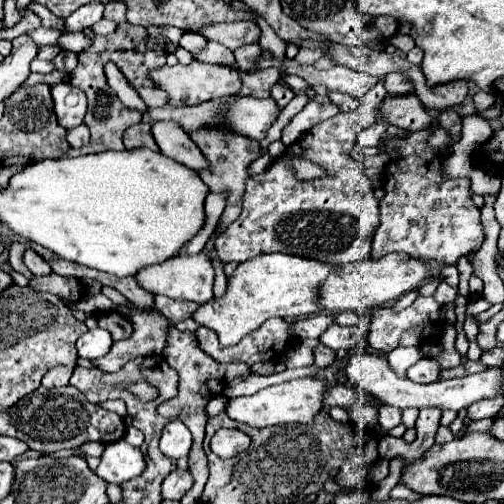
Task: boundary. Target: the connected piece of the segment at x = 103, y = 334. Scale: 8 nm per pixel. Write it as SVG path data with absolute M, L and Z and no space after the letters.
M92 329L92 331L86 331L84 335L80 335L74 347L76 347L78 357L98 359L98 357L106 355L106 351L110 351L112 339L110 339L108 331L104 331L104 329Z

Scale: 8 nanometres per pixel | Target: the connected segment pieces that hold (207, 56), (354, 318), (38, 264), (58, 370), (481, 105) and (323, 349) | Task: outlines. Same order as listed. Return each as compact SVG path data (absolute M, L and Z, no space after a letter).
M208 43L194 59L200 63L212 63L212 65L224 65L224 67L234 67L236 59L228 47L222 47L220 43Z
M344 311L344 313L332 313L332 317L334 317L334 321L338 323L338 325L360 325L360 315L356 315L356 313L352 313L352 311Z
M32 249L24 251L24 265L32 271L32 275L48 275L52 271L50 265Z
M56 365L46 373L46 377L42 377L42 385L44 387L64 387L64 385L68 385L72 371L74 371L72 367Z
M482 90L473 96L473 102L478 111L489 109L495 104L493 95Z
M318 345L318 347L314 347L314 365L318 367L318 369L324 369L324 367L328 367L328 365L332 365L334 363L334 351L330 351L326 345Z

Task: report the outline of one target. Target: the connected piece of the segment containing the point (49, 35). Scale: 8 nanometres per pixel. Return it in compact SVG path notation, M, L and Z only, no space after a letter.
M38 27L34 31L28 31L28 37L38 43L38 47L46 47L46 45L57 45L60 33L58 31L52 31L52 29L44 29L44 27Z

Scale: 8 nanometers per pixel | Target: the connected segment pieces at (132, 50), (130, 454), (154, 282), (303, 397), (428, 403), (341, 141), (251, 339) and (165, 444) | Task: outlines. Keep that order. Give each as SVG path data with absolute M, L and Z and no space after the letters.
M114 1L110 3L110 7L106 7L104 17L118 21L120 29L112 35L94 35L90 31L84 31L90 39L92 39L92 47L88 47L86 51L78 53L78 67L74 69L74 73L70 75L70 83L78 89L82 89L88 97L88 113L86 113L86 125L90 129L90 143L82 149L78 149L78 155L86 155L86 153L102 153L102 151L124 151L124 143L122 143L122 135L124 131L134 125L140 123L142 113L138 111L130 111L126 109L120 99L116 97L116 93L108 87L106 83L106 75L102 65L108 61L114 61L118 65L118 69L126 75L126 79L132 85L146 85L146 87L154 87L154 83L150 83L150 79L146 79L146 75L154 69L154 67L162 67L166 63L166 53L164 51L148 51L146 43L144 43L144 35L146 29L144 27L134 27L126 23L126 5L122 1Z
M120 439L118 443L104 445L100 465L94 473L106 483L124 483L126 479L134 479L134 475L140 475L142 467L146 467L146 463L142 463L140 449Z
M182 253L174 259L168 259L166 263L160 265L150 265L140 269L134 279L142 289L146 289L152 295L166 295L170 299L184 299L184 301L194 301L194 303L206 303L212 299L212 285L214 285L214 267L212 261L208 259L206 253L198 255L188 255Z
M304 377L304 379L292 379L280 385L272 385L266 389L260 389L258 393L250 395L250 397L234 397L228 399L226 405L226 415L232 421L238 423L246 423L250 427L272 427L272 425L288 425L288 423L312 423L314 415L318 411L322 411L322 395L328 387L332 387L334 383L322 381L322 379L314 379L314 377Z
M352 351L346 363L346 375L350 377L352 383L364 387L366 391L370 391L374 397L382 399L386 405L398 407L398 409L406 409L406 407L438 407L438 409L454 409L460 411L462 407L468 407L484 397L494 397L500 391L502 385L502 369L498 367L490 367L478 375L466 375L462 379L448 379L448 381L436 381L436 383L414 383L410 379L398 377L392 367L388 365L388 359L384 357L376 357L370 355L366 351Z
M380 79L364 95L356 111L338 113L318 123L290 147L292 153L310 159L312 163L322 163L322 167L330 171L326 179L310 183L294 179L288 159L274 161L266 173L250 177L246 181L244 209L240 217L228 225L216 241L218 257L224 263L244 263L258 255L280 251L332 265L370 259L372 237L380 223L380 209L372 183L362 173L364 167L350 157L350 151L356 147L358 133L374 123L374 111L386 95L384 79Z
M272 317L256 331L244 335L240 343L232 347L220 347L214 331L206 327L196 329L196 339L198 339L198 347L214 361L220 363L240 361L252 365L258 361L276 361L286 351L288 343L294 341L294 337L288 331L288 325L290 323L286 319Z
M180 421L166 423L160 439L160 451L170 459L186 459L192 447L192 433Z

